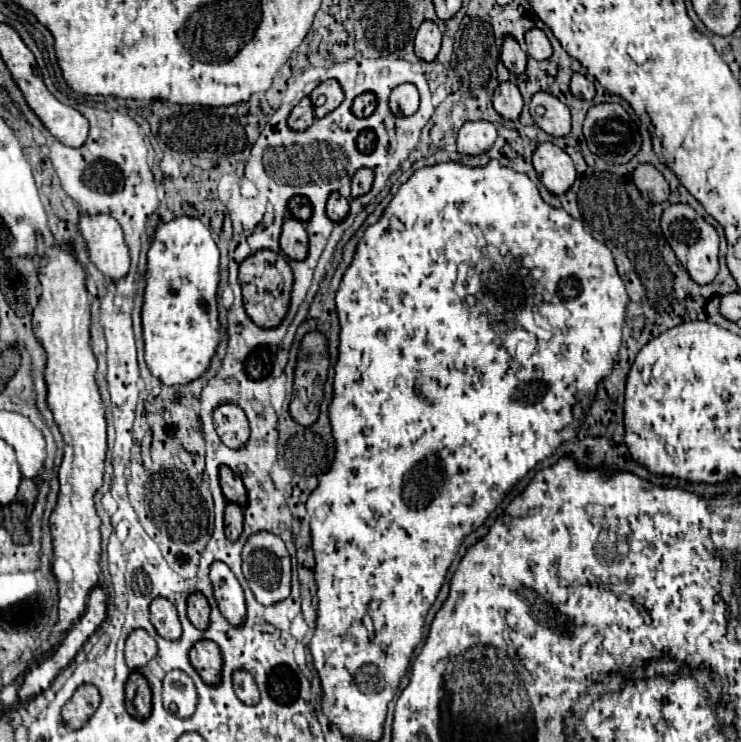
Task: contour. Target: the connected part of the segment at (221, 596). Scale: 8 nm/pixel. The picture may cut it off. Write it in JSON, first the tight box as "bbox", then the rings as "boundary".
{"bbox":[210,562,246,626],"boundary":[[[214,562],[210,566],[210,582],[214,586],[214,598],[222,616],[232,626],[242,626],[242,622],[246,622],[246,602],[234,572],[226,564]]]}

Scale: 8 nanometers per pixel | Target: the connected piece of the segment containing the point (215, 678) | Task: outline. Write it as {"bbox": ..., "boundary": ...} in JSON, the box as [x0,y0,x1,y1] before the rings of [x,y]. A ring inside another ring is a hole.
{"bbox":[190,640,222,686],"boundary":[[[210,640],[196,642],[194,648],[190,650],[190,662],[206,684],[210,684],[210,686],[220,684],[222,654],[220,654],[220,648],[214,642],[210,642]]]}

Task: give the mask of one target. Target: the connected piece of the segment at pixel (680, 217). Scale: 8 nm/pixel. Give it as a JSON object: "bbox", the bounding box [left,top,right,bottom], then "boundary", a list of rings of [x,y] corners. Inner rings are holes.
{"bbox":[660,204,720,286],"boundary":[[[670,204],[662,212],[660,226],[662,226],[666,242],[670,244],[676,258],[682,262],[682,266],[688,270],[692,280],[700,286],[712,282],[718,272],[718,244],[720,242],[718,242],[716,230],[702,216],[698,216],[688,204]]]}

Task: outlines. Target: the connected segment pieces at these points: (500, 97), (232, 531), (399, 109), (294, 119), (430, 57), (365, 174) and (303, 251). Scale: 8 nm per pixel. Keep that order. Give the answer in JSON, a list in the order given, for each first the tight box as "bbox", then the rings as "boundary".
[{"bbox":[494,82,522,120],"boundary":[[[504,82],[494,92],[494,110],[504,120],[516,120],[522,112],[522,96],[512,82]]]},{"bbox":[224,502,242,542],"boundary":[[[228,502],[226,514],[224,514],[224,524],[226,524],[226,536],[234,542],[242,534],[242,508],[238,504]]]},{"bbox":[390,84,418,116],"boundary":[[[400,84],[390,94],[390,110],[394,116],[410,116],[418,110],[418,90],[414,84]]]},{"bbox":[288,98,314,132],"boundary":[[[304,98],[300,100],[300,104],[290,112],[288,116],[288,126],[296,132],[302,132],[306,130],[310,124],[314,122],[314,112],[312,112],[312,102],[310,98]]]},{"bbox":[414,22,440,62],"boundary":[[[424,22],[418,32],[416,32],[416,40],[414,40],[414,52],[420,60],[424,62],[434,62],[438,52],[440,52],[440,30],[434,22]]]},{"bbox":[352,168,374,198],"boundary":[[[360,168],[352,178],[352,198],[368,194],[374,184],[374,172],[370,168]]]},{"bbox":[280,218,308,260],"boundary":[[[290,218],[282,226],[282,236],[280,236],[280,248],[282,252],[292,258],[292,260],[304,260],[308,254],[308,236],[302,226],[302,222]]]}]

